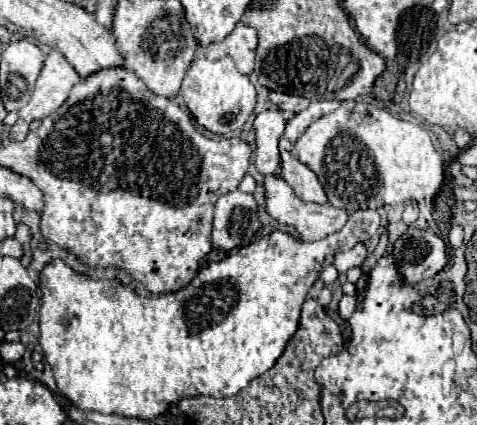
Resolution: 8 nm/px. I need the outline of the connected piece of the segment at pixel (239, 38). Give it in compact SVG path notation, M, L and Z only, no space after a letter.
M238 23L234 31L220 43L212 43L206 47L208 59L220 59L220 57L232 57L236 61L236 67L242 75L250 75L254 71L254 57L256 57L256 45L258 35L252 27Z

